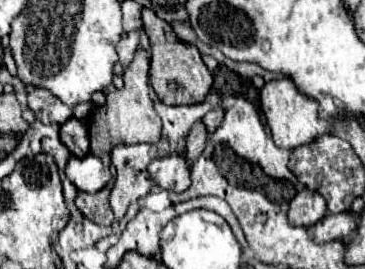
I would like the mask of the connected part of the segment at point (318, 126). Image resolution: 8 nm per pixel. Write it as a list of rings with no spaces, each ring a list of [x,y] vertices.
[[[277,79],[269,81],[261,89],[261,111],[267,119],[267,125],[271,129],[273,141],[277,147],[295,149],[299,145],[311,143],[317,135],[323,135],[331,129],[331,121],[317,117],[317,101],[309,99],[307,95],[301,95],[291,79]]]

